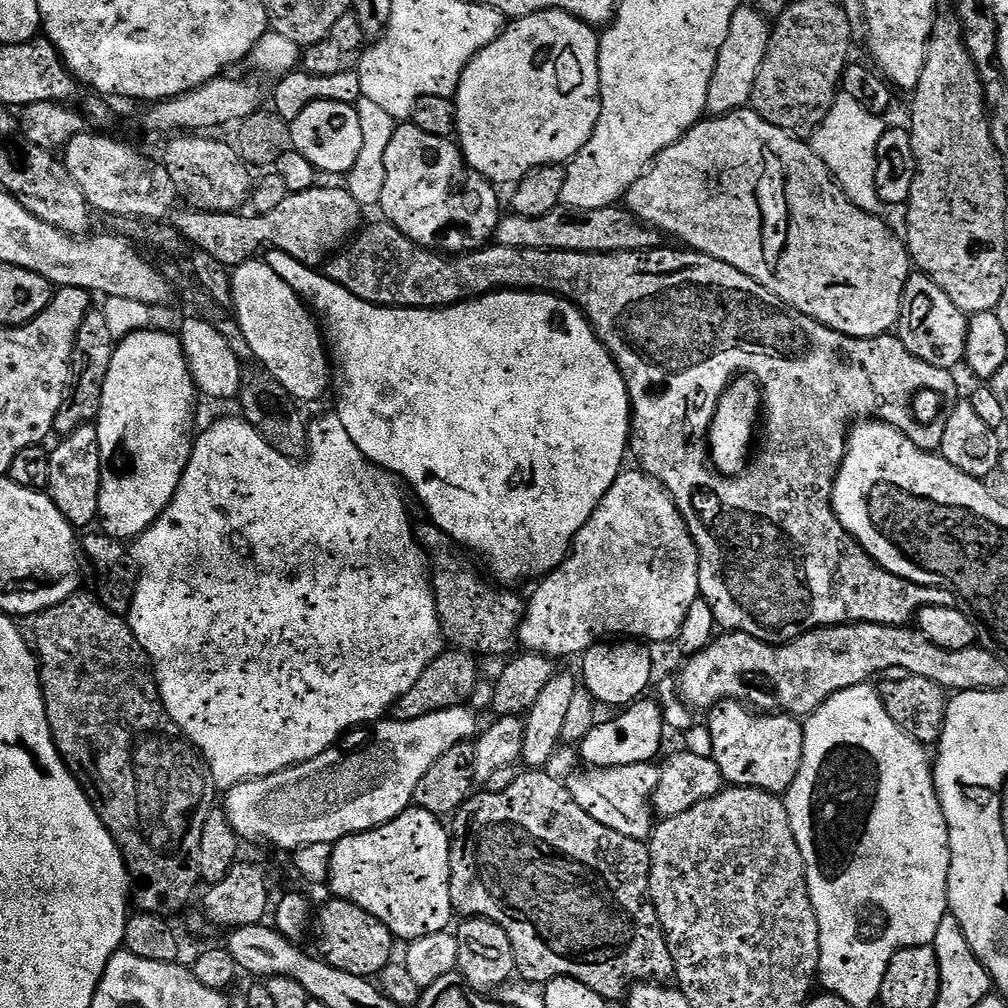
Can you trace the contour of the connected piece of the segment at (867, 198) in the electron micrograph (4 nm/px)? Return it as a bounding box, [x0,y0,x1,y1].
[810,94,886,216]

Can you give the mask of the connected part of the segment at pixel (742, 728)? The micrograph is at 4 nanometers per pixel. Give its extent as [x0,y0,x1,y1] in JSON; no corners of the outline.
[707,700,804,793]

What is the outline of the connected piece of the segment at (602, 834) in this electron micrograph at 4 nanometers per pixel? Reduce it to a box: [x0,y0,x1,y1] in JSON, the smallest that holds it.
[450,770,676,1001]

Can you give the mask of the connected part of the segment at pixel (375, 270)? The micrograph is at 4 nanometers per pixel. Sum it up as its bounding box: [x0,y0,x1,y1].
[322,222,958,644]

